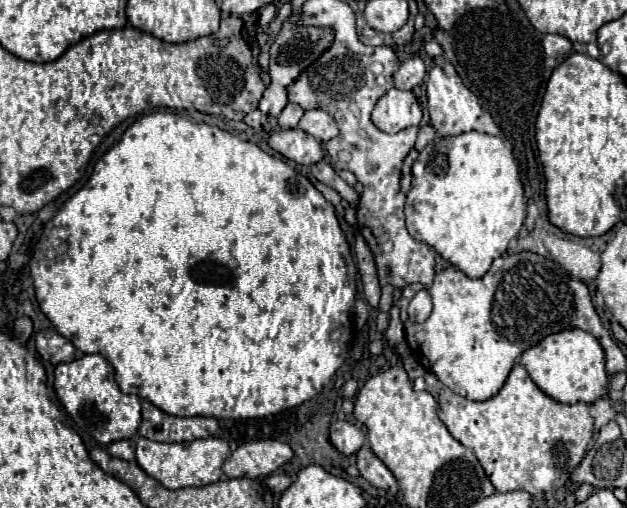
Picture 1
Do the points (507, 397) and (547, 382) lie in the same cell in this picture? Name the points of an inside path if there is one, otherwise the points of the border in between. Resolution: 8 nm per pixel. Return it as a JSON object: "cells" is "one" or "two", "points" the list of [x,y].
{"cells":"two","points":[[518,362],[524,366],[526,372],[532,377],[534,384],[546,396],[562,404],[572,405],[583,402],[589,405]]}

